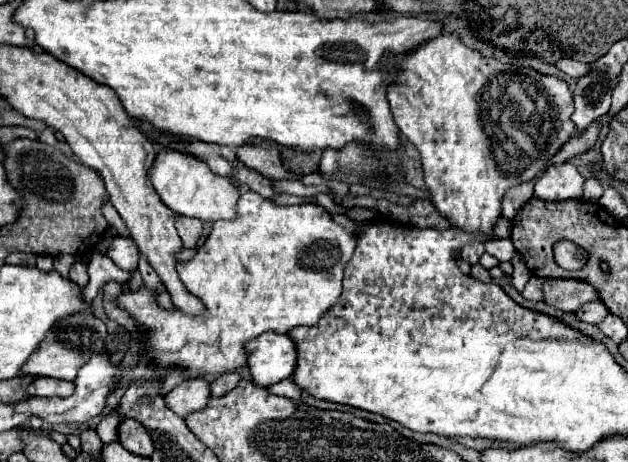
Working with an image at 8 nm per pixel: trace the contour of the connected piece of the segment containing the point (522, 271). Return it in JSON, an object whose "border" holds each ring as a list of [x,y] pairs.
{"border":[[[515,252],[515,256],[513,256],[511,264],[513,264],[513,268],[515,268],[511,284],[513,284],[513,286],[519,290],[519,292],[521,292],[521,290],[525,288],[525,284],[529,282],[529,278],[531,278],[531,270],[527,268],[525,258],[521,258],[521,254],[519,254],[519,252]]]}

